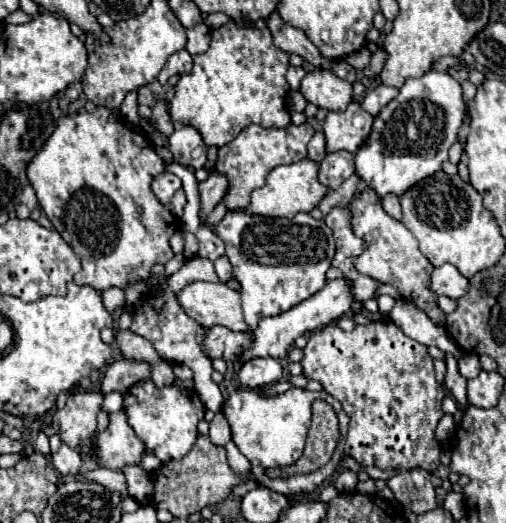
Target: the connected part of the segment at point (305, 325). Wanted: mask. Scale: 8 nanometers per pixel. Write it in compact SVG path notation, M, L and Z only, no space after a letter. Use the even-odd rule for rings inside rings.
M338 278L338 280L330 280L320 292L316 292L314 296L310 296L308 300L300 302L298 306L294 306L288 312L282 312L278 316L272 318L262 318L258 328L252 332L254 340L252 346L242 354L242 362L252 360L256 356L272 356L272 358L286 358L290 346L294 344L294 340L298 336L304 336L308 332L320 330L324 326L328 326L330 322L338 320L342 314L346 314L352 306L354 298L350 296L350 280L346 278Z

